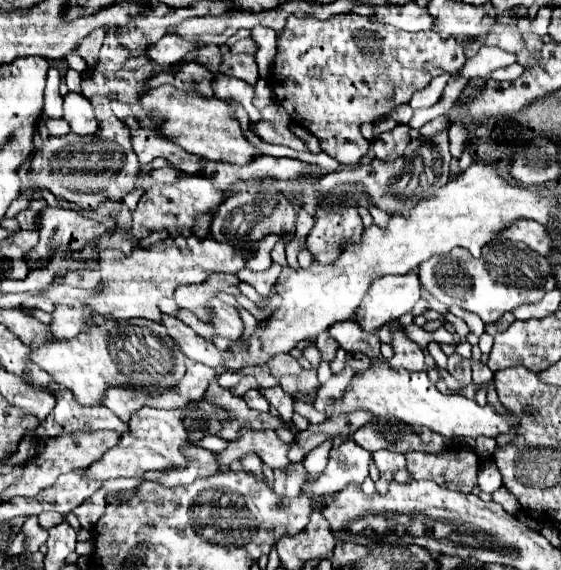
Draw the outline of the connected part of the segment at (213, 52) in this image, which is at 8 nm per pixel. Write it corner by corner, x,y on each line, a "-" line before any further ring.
208,44
208,46
202,46
194,58
198,64
206,66
210,72
216,72
218,66
220,66
220,50
216,44

